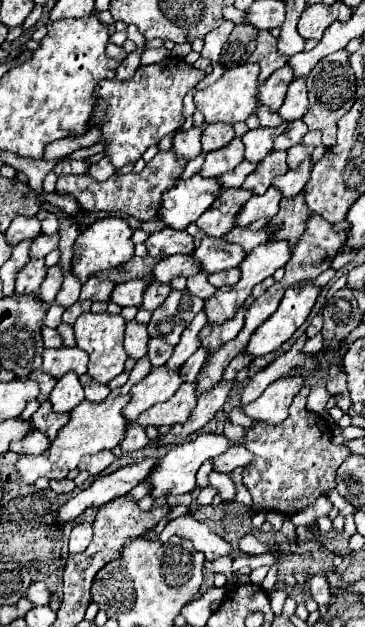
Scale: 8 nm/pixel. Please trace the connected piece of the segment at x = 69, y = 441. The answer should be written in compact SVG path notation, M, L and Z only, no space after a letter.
M112 390L110 396L104 402L90 402L84 400L80 406L74 408L70 422L58 432L58 436L52 440L52 448L40 456L20 456L16 468L20 472L20 478L26 484L34 484L38 478L48 478L48 480L62 480L70 470L74 470L82 456L86 454L98 454L102 450L112 450L116 448L122 438L126 436L128 420L122 414L124 404L130 402L130 394L120 394L120 390Z

